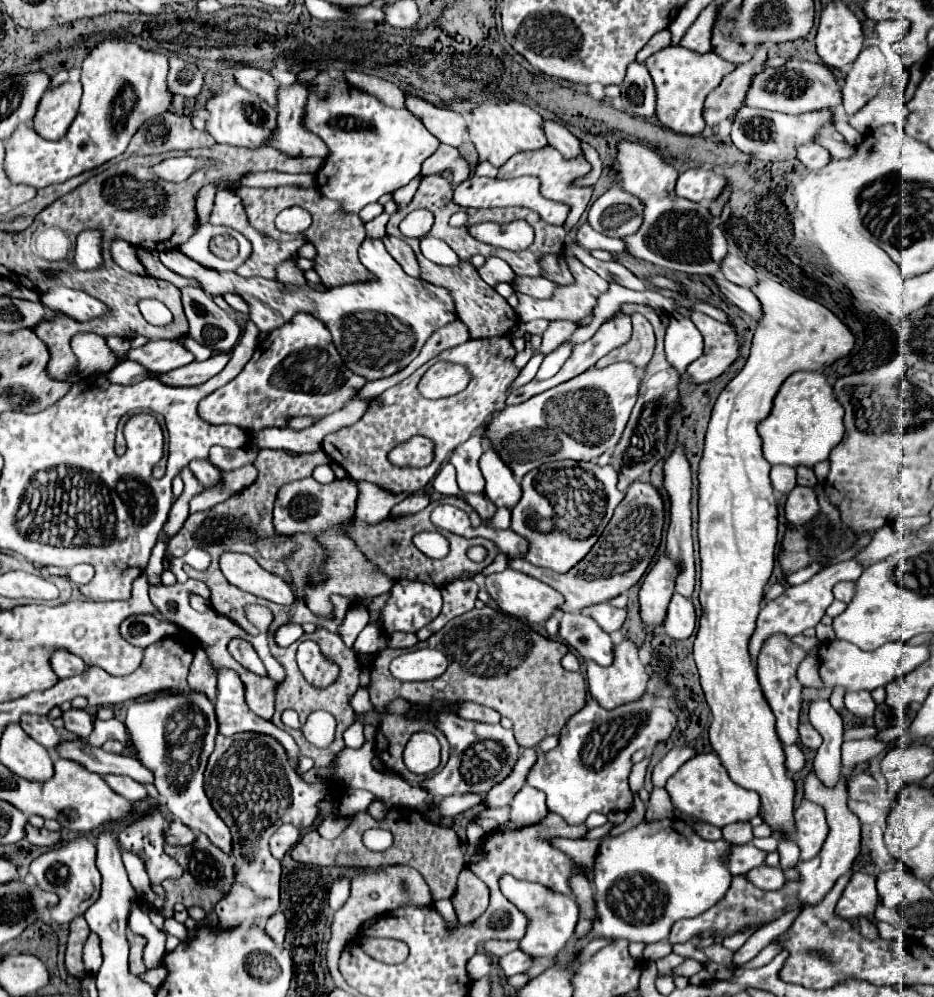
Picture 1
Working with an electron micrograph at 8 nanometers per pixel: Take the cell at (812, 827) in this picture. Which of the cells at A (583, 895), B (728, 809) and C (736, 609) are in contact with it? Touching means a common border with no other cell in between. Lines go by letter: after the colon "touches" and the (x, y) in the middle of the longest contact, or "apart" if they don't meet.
A: apart
B: apart
C: touches (794, 824)

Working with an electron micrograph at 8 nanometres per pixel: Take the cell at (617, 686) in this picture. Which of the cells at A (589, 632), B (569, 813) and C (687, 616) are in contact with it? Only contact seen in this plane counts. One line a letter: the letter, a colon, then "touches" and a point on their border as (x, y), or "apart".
A: touches (603, 665)
B: touches (615, 706)
C: apart

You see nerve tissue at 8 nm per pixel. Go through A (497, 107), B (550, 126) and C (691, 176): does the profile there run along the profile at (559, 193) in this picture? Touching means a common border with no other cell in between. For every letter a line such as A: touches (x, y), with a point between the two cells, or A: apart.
A: touches (521, 151)
B: touches (561, 153)
C: apart

